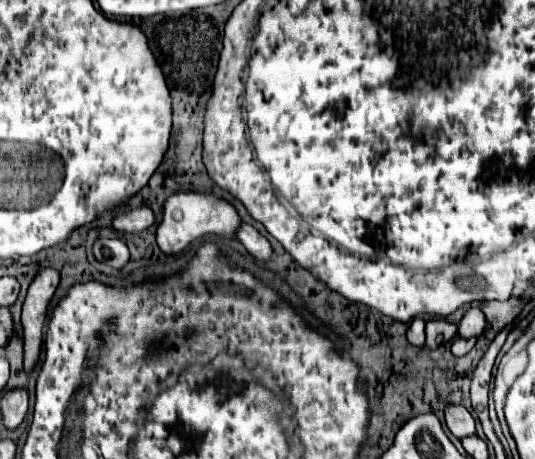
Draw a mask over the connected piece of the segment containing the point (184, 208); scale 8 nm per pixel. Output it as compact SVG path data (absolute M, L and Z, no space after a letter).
M178 191L174 195L170 195L164 201L164 209L162 209L162 221L156 229L156 241L158 247L166 253L166 255L176 255L180 253L190 241L206 235L206 233L218 233L224 237L232 237L234 229L240 225L240 217L236 213L236 209L212 195L212 193L194 193L194 191Z

